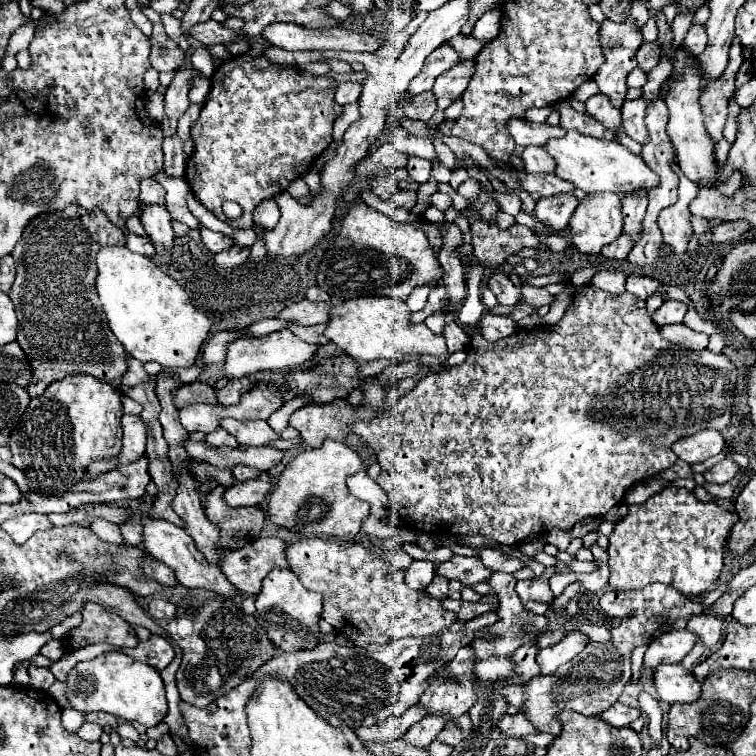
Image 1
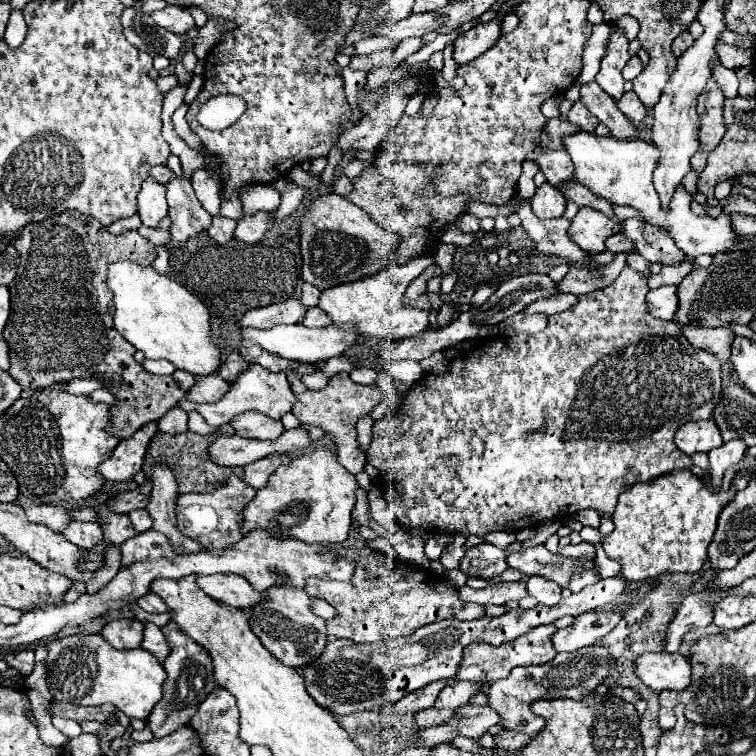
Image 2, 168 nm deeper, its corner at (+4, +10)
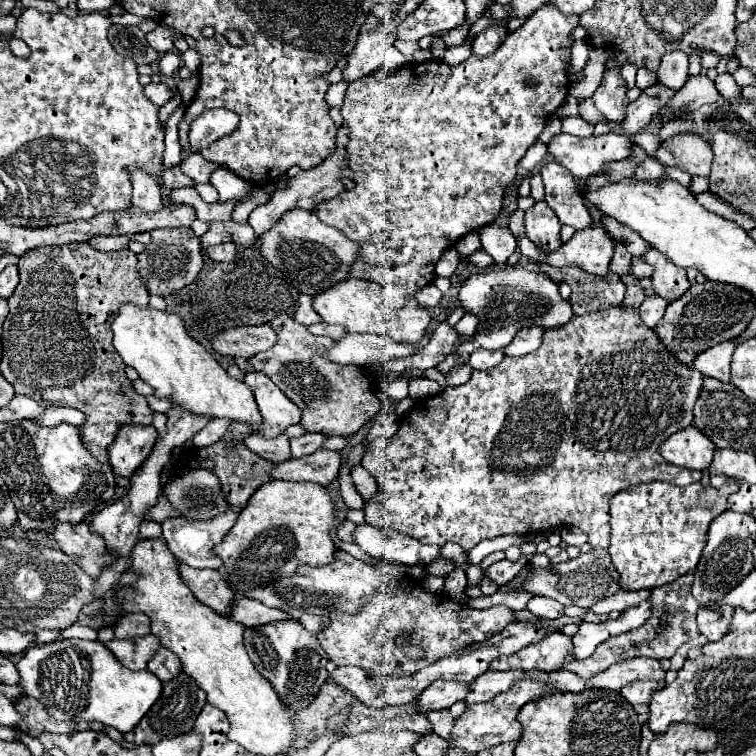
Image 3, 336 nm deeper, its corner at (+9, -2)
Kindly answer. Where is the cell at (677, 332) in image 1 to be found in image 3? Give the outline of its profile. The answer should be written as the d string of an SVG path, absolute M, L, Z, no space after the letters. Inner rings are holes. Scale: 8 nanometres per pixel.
M732 340L712 346L696 356L694 368L698 368L708 378L730 382L730 358L734 354L734 348L736 348L736 342Z

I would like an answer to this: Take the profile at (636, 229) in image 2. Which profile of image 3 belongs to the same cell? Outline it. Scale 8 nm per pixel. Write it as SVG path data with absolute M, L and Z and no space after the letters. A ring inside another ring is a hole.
M648 248L648 252L642 256L642 260L654 268L654 274L650 280L652 280L652 286L658 296L664 296L666 300L676 300L678 296L682 296L682 292L686 292L690 288L686 270L674 266L654 248Z

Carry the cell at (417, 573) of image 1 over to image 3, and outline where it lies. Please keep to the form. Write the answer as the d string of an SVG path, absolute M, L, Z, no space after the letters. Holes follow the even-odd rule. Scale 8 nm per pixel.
M370 524L358 526L354 532L354 538L356 538L356 544L370 556L394 560L406 566L430 564L440 552L438 546L426 546L400 532L374 528Z

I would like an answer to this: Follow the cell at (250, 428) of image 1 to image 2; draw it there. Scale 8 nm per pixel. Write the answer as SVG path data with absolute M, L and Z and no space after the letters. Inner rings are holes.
M245 412L237 416L231 426L235 432L243 438L257 438L257 440L275 440L285 432L283 424L277 420L271 420L259 412Z

